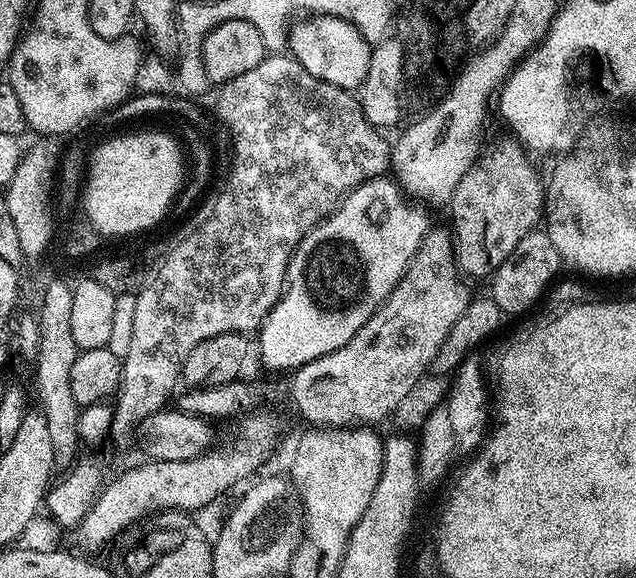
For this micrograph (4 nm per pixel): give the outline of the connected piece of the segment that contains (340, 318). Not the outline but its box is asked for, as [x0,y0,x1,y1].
[256,176,432,372]

